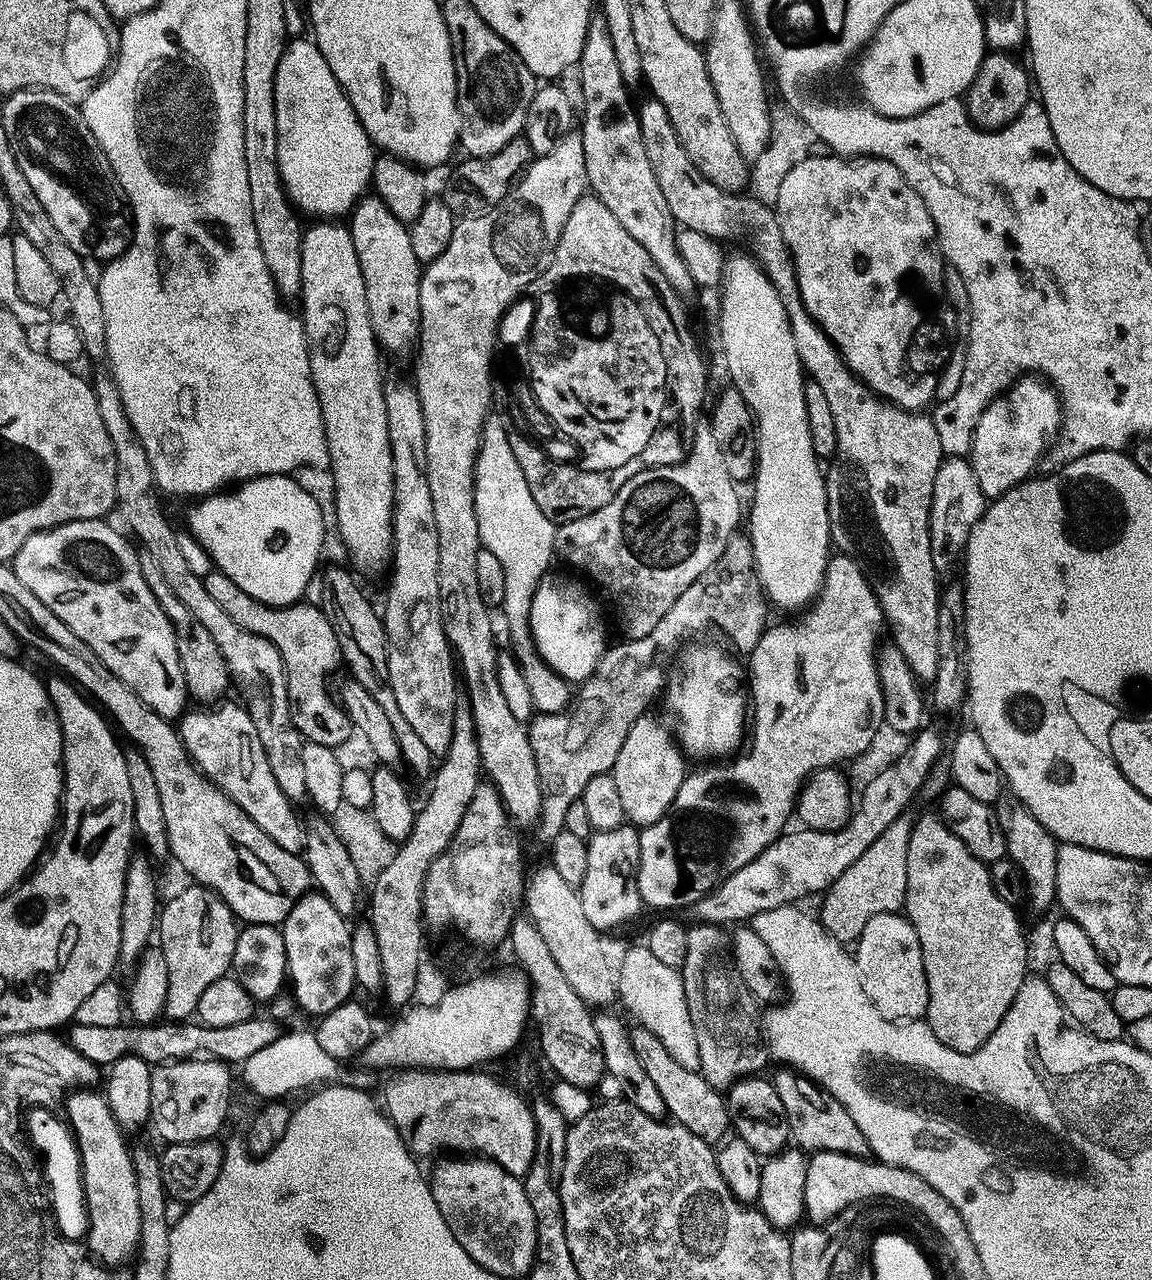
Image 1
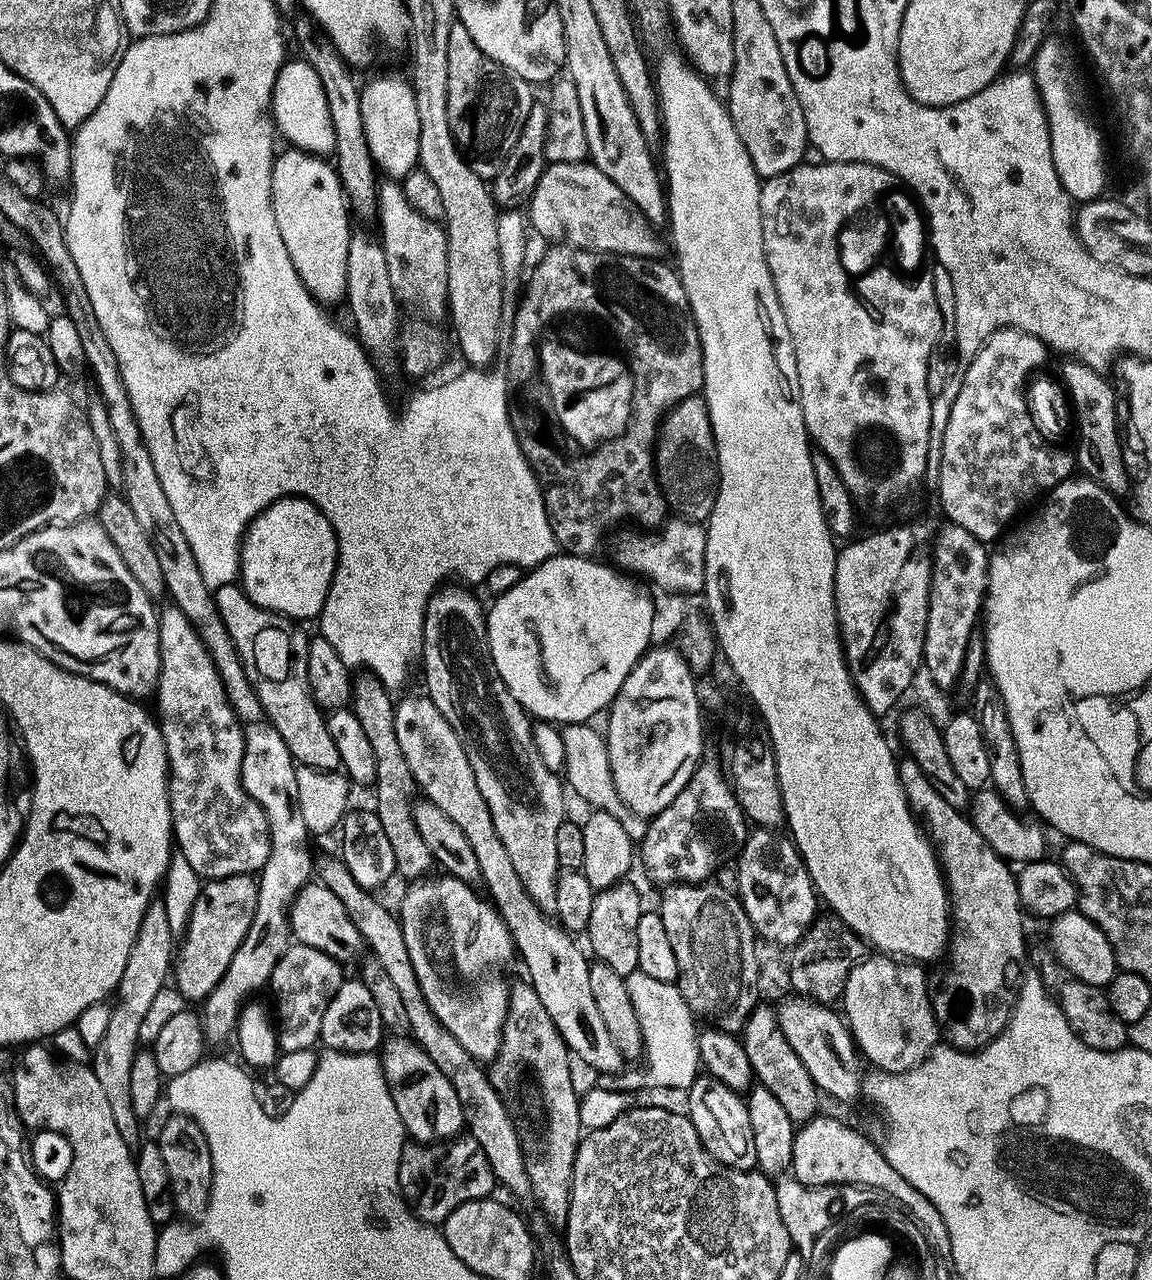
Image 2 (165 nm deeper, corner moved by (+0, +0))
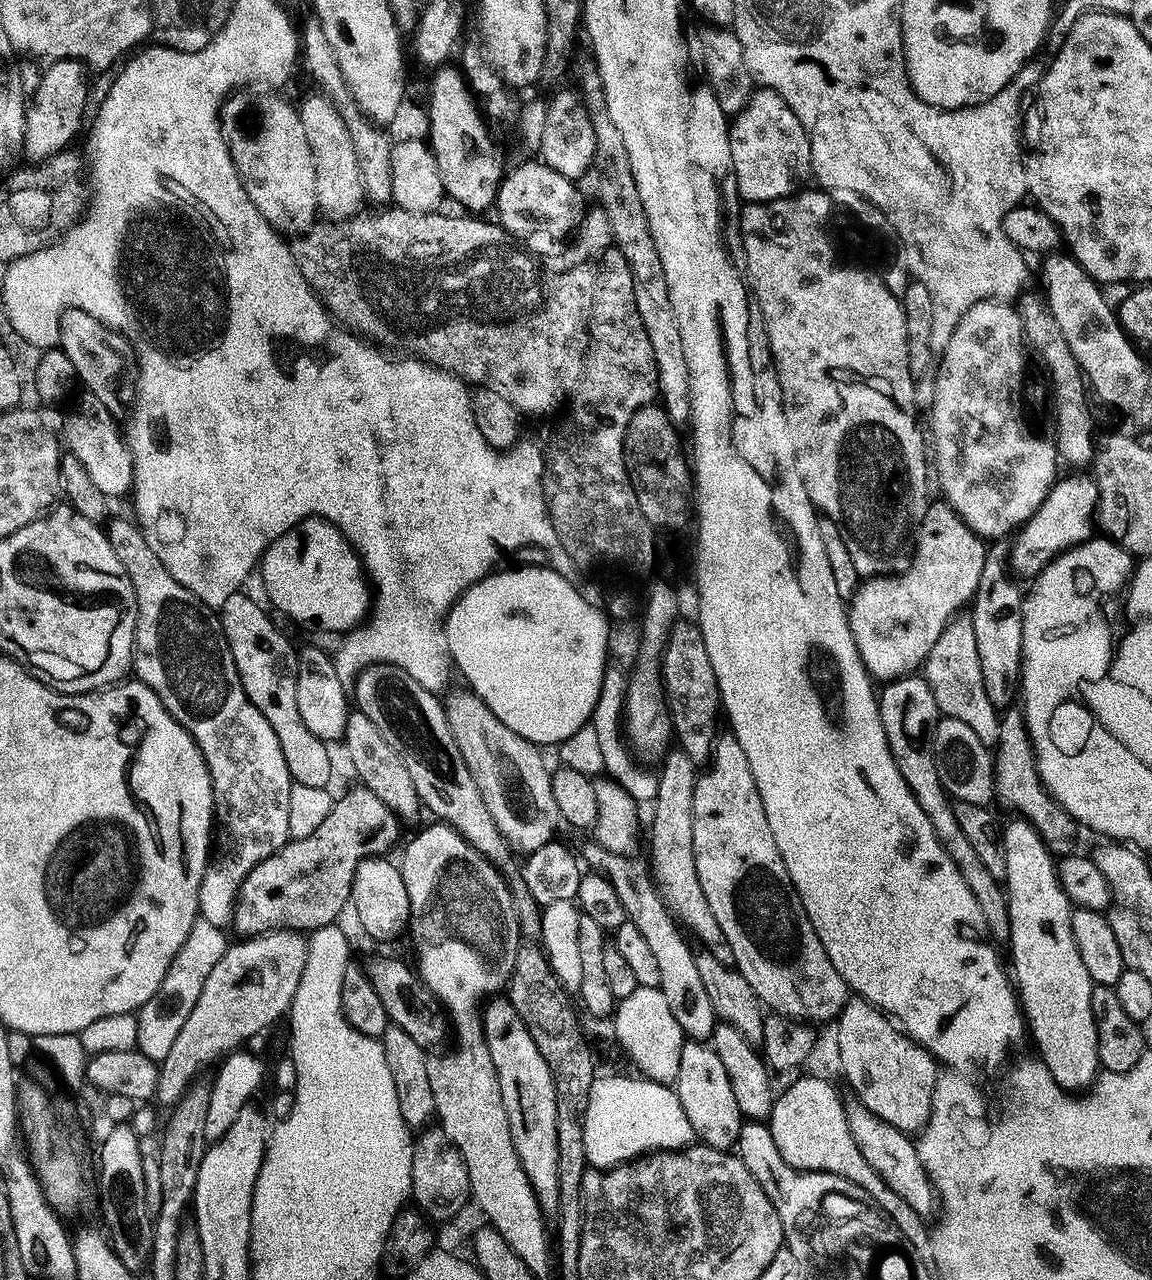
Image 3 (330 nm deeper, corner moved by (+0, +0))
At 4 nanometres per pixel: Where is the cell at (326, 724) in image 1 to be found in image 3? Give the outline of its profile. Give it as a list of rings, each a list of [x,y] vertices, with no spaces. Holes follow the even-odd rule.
[[[243,591],[234,594],[230,602],[226,602],[224,608],[219,609],[220,627],[223,628],[230,650],[234,654],[234,662],[238,666],[238,674],[242,678],[242,686],[258,706],[262,718],[270,722],[274,734],[278,734],[278,742],[282,745],[282,754],[286,754],[286,766],[290,766],[290,774],[296,784],[302,786],[314,786],[315,788],[326,788],[330,780],[330,761],[329,755],[326,754],[326,743],[315,737],[314,734],[306,728],[302,722],[301,711],[298,710],[298,682],[299,662],[297,660],[297,649],[292,649],[290,641],[284,637],[284,632],[251,600],[250,597],[244,596]]]

